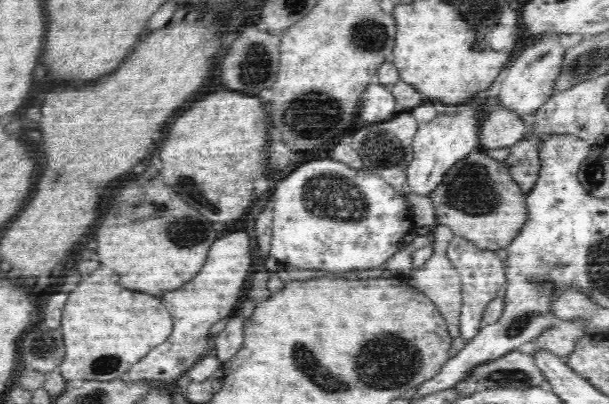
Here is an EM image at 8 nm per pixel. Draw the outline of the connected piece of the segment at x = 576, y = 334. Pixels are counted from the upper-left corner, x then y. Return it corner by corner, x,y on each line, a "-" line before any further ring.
583,320
560,321
557,326
533,340
532,345
536,349
550,351
559,357
567,357
571,355
576,341
583,339
583,337
589,337
589,334
585,332
585,322

